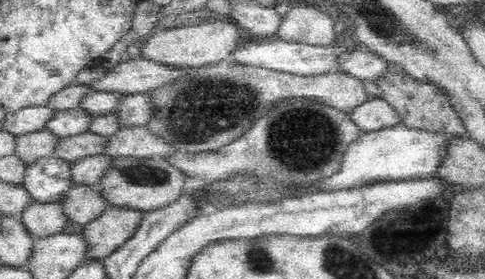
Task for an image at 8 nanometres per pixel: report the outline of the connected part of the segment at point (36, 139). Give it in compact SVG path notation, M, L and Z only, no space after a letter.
M45 129L40 132L17 136L16 154L28 165L45 156L55 155L54 151L61 141L58 135Z

